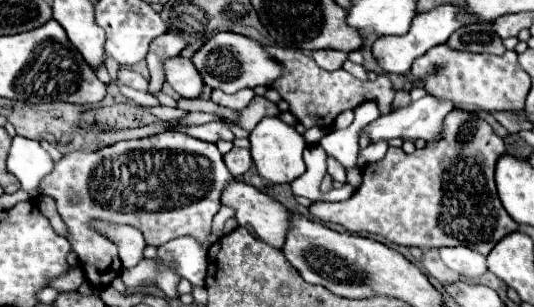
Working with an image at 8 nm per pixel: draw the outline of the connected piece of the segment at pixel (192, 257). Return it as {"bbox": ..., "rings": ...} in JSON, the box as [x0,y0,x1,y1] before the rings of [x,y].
{"bbox":[158,237,208,285],"rings":[[[178,237],[158,247],[158,261],[176,263],[178,273],[192,285],[204,285],[208,247],[204,247],[194,237]]]}

